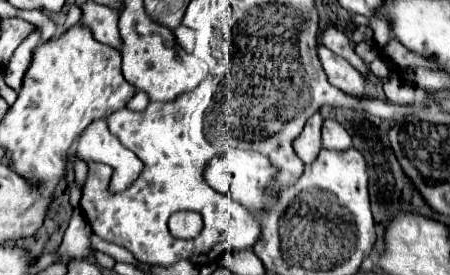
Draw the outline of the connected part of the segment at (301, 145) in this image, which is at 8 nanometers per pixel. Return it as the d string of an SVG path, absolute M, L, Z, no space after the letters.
M319 114L311 116L311 120L307 120L299 138L293 142L295 154L299 156L299 160L303 160L303 164L315 162L315 158L321 152L321 124L323 118Z

